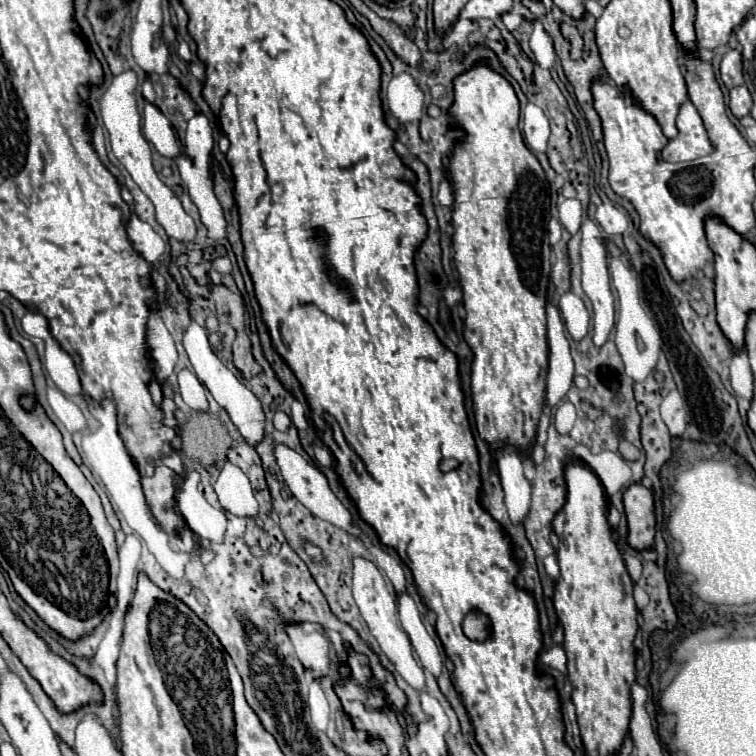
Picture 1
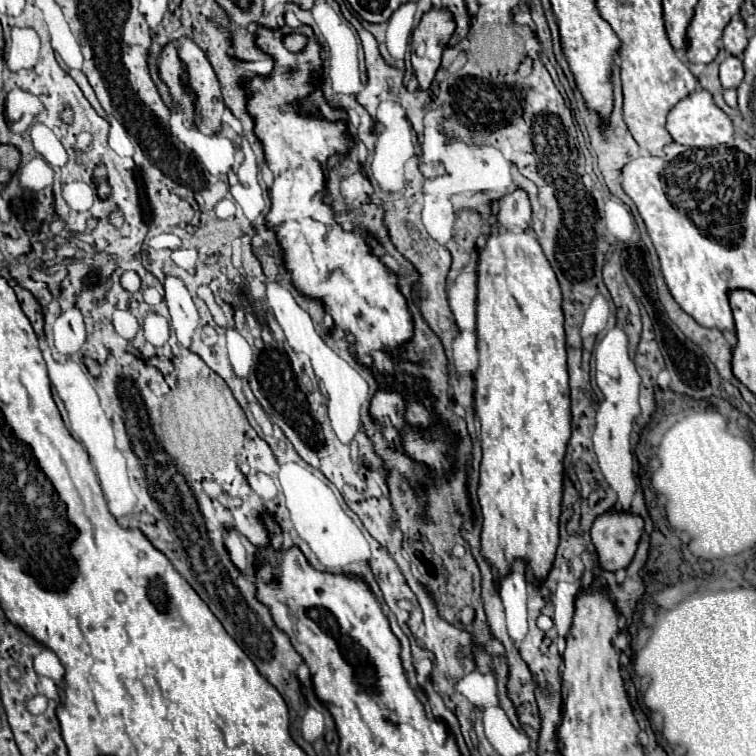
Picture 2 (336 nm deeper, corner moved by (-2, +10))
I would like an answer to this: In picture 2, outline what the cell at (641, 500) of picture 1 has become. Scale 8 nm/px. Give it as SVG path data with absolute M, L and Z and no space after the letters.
M603 512L593 528L591 528L591 540L597 548L599 562L607 570L619 570L631 564L641 534L643 534L643 518L633 512Z

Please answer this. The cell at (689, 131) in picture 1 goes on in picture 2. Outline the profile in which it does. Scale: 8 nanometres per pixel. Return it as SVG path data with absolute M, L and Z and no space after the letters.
M697 90L683 98L681 102L677 102L667 116L667 130L677 144L693 148L716 148L719 145L730 147L733 144L733 124L729 116L713 102L707 90Z

